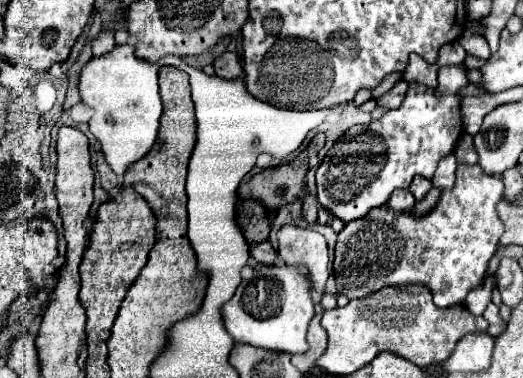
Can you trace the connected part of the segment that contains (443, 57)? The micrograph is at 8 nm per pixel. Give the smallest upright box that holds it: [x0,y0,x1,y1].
[436,43,466,67]

